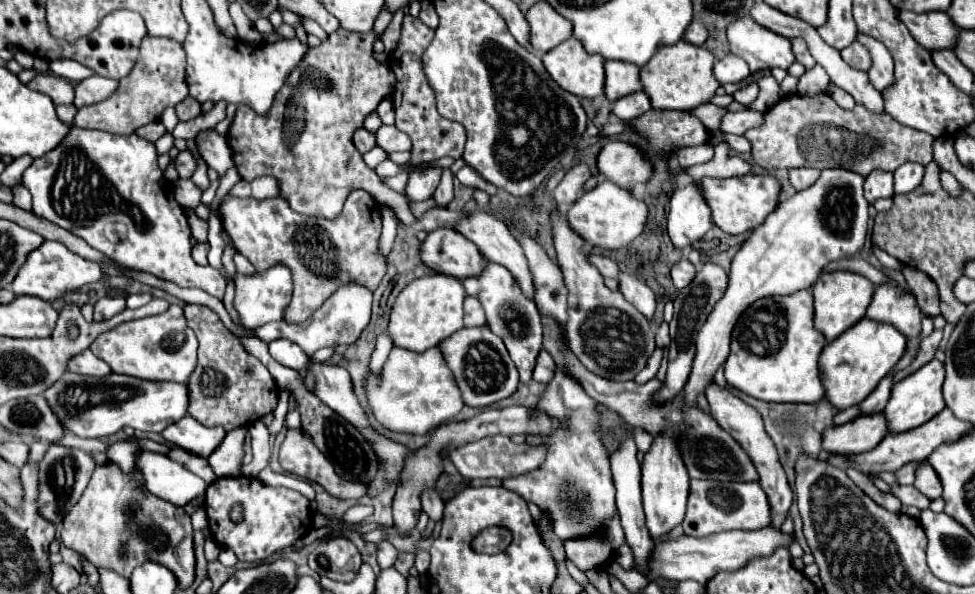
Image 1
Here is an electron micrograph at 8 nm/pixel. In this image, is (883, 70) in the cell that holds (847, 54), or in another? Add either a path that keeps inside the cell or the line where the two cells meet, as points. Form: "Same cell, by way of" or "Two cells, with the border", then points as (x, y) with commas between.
Two cells, with the border (856, 39), (860, 43), (863, 43), (863, 46), (866, 46), (867, 50), (870, 50), (873, 65), (871, 66), (871, 69), (868, 73)

